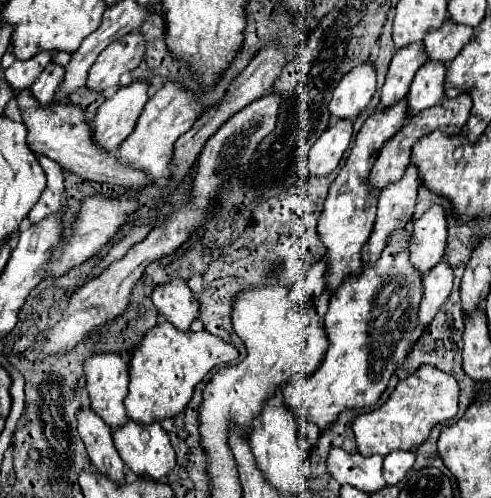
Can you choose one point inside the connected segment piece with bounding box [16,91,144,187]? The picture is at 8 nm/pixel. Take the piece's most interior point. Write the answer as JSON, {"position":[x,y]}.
{"position":[59,131]}

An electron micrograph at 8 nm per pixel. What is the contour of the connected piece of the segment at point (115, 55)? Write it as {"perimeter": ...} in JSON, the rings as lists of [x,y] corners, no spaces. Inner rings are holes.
{"perimeter":[[[130,33],[124,39],[108,45],[90,67],[86,87],[96,93],[104,93],[112,87],[120,87],[120,75],[134,71],[144,57],[144,39]]]}

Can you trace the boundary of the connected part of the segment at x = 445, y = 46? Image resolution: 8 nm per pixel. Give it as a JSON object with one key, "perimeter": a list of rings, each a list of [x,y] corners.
{"perimeter":[[[444,23],[440,31],[432,31],[432,35],[424,39],[428,61],[448,65],[462,51],[462,47],[470,41],[470,37],[472,37],[472,27]]]}

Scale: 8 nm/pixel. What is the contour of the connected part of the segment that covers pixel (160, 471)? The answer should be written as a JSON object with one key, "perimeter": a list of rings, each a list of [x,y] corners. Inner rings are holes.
{"perimeter":[[[130,421],[120,431],[112,431],[112,435],[114,435],[114,445],[116,445],[116,449],[118,449],[124,465],[136,477],[160,481],[162,477],[166,477],[174,469],[174,465],[176,465],[176,453],[174,453],[172,445],[170,445],[170,439],[168,439],[166,431],[160,427],[160,423],[138,425],[138,423]]]}

